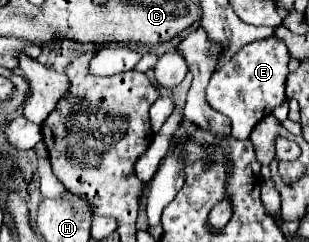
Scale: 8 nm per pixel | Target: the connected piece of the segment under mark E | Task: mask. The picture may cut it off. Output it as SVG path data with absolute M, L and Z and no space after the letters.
M270 36L244 46L228 64L224 64L224 68L212 74L210 84L206 88L206 100L214 110L230 118L232 136L236 136L238 140L246 140L252 128L264 116L268 116L276 106L288 100L286 96L286 78L290 72L288 62L290 56L286 44Z

